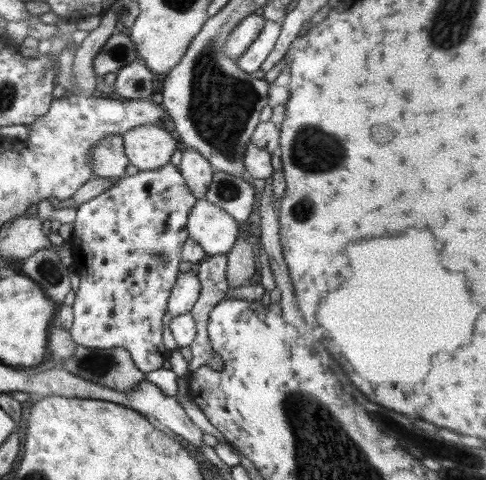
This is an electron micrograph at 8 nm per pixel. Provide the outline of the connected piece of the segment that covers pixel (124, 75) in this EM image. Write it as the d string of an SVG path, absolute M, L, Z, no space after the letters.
M143 60L125 65L116 72L115 92L127 100L147 100L153 91L153 73Z

